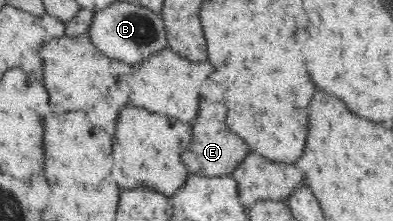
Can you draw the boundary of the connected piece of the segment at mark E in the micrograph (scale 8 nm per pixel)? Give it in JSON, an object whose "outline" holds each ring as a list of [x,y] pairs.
{"outline":[[[201,97],[198,109],[199,117],[196,117],[192,126],[192,135],[187,148],[180,153],[181,160],[187,164],[189,172],[199,172],[205,176],[231,176],[231,173],[251,150],[249,145],[239,136],[227,137],[227,134],[234,134],[225,125],[227,109],[223,105],[209,103],[205,97]]]}

